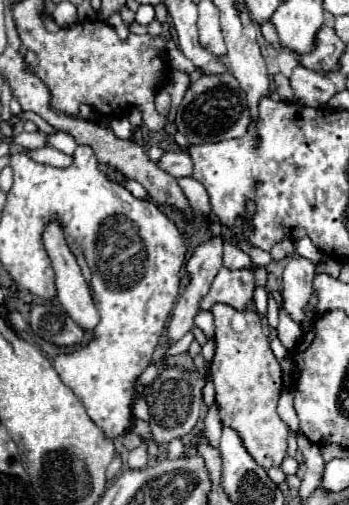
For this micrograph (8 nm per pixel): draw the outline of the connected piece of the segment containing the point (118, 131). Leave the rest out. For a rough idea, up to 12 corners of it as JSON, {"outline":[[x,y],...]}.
{"outline":[[128,118],[114,120],[114,134],[120,140],[132,138]]}

